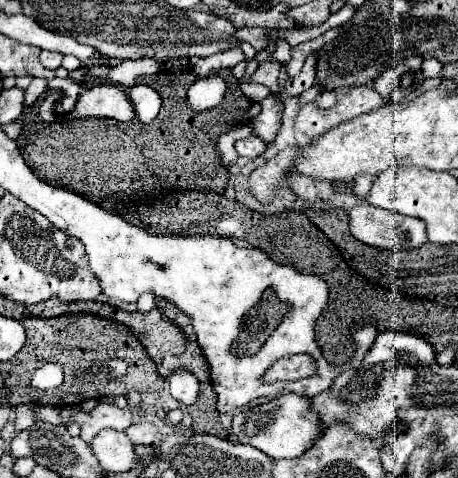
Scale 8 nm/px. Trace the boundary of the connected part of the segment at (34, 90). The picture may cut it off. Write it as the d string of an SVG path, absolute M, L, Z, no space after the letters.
M33 78L33 82L29 84L29 88L25 92L25 108L31 108L35 104L35 100L39 96L43 96L45 90L47 90L47 82L43 78Z

